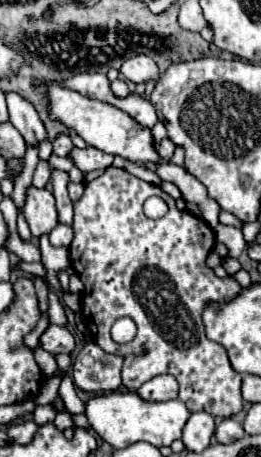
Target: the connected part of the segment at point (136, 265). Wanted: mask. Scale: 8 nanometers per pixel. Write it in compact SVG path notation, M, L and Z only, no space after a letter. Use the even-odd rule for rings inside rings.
M108 166L98 178L86 184L84 194L78 202L74 202L72 228L74 240L70 244L70 262L74 272L84 282L84 292L80 296L82 316L90 334L96 338L96 344L104 352L124 356L122 384L128 390L138 390L146 380L158 374L172 374L180 384L180 400L190 412L204 410L220 418L236 416L244 406L240 394L242 376L232 368L226 348L206 338L202 324L202 310L208 300L230 300L236 292L240 292L240 284L232 276L218 278L206 264L206 258L216 244L214 230L200 216L188 210L178 210L174 198L160 186L148 184L116 166ZM148 196L164 198L170 206L168 214L156 220L148 218L142 210ZM122 316L130 316L138 326L136 338L128 344L116 344L110 338L112 324Z

